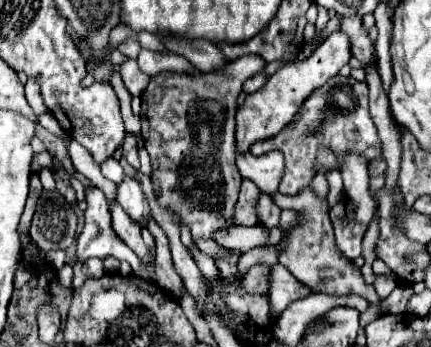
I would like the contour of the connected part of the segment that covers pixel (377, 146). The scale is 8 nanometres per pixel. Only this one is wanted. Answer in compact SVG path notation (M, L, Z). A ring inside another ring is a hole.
M337 74L321 88L313 90L313 94L303 102L299 112L293 116L293 120L279 134L267 138L265 142L255 142L251 146L253 156L261 156L269 150L281 150L285 154L285 174L279 184L281 194L299 194L303 188L309 186L313 176L319 172L317 164L319 146L325 146L335 154L337 170L341 170L343 156L349 152L361 154L367 160L381 158L381 142L375 124L369 116L367 96L369 96L367 84L351 76L345 78Z

